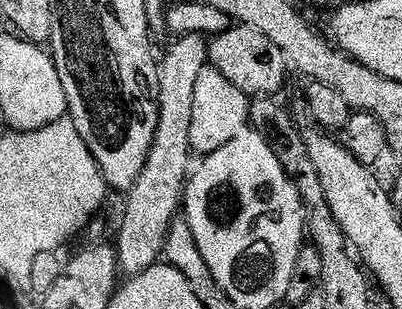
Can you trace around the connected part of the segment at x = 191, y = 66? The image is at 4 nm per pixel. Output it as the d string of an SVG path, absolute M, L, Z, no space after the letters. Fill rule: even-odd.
M181 35L174 42L161 55L159 63L159 120L157 133L153 137L153 149L145 161L145 169L141 169L141 177L137 177L131 190L126 192L123 224L119 227L119 236L113 240L119 270L127 277L140 275L160 262L169 229L180 214L189 172L193 167L193 89L197 89L197 77L201 77L209 65L209 43L201 35Z

